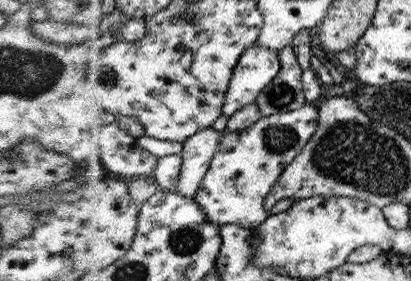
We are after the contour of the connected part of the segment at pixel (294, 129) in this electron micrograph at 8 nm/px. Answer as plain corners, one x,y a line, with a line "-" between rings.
307,103
301,109
261,118
253,127
242,131
225,130
220,152
211,163
201,189
194,198
204,205
205,213
214,224
239,224
259,227
269,218
265,209
267,197
280,179
300,156
303,148
320,128
320,109

